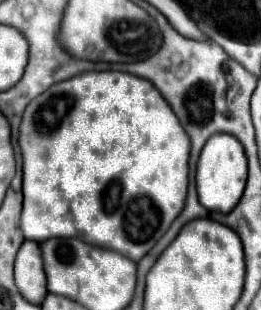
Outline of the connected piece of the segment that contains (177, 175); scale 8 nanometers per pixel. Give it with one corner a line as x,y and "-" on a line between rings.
85,71
81,75
75,75
67,81
55,83
49,87
43,95
33,99
23,115
21,123
21,137
19,145
23,151
23,213
21,213
21,231
25,239
33,241
43,241
43,239
53,239
53,237
79,237
85,243
99,245
99,247
109,247
113,251
119,251
127,255
129,259
139,261
149,253
149,249
165,235
173,219
181,213
187,197
187,185
189,185
189,153
191,153
191,141
187,139
183,125
179,123
177,115
171,111
171,105
163,99
163,95
157,91
151,81
131,75
131,73
121,73
121,71

